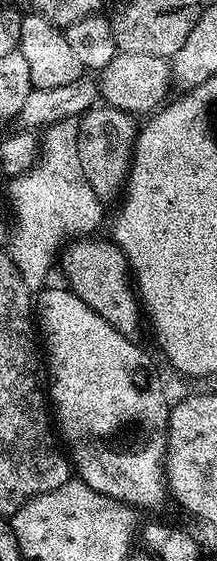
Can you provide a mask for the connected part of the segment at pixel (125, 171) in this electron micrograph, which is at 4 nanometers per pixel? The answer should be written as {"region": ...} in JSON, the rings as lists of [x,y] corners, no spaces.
{"region":[[[104,104],[94,106],[92,110],[81,115],[78,121],[78,152],[83,175],[90,181],[91,187],[102,200],[108,200],[116,190],[118,193],[129,177],[129,163],[133,161],[133,146],[137,143],[139,129],[138,123],[133,122],[136,122],[134,115]]]}

